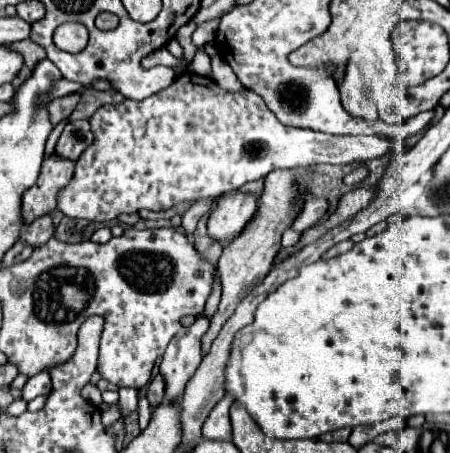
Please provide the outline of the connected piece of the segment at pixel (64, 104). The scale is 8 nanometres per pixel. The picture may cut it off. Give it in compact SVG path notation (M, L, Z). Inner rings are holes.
M73 92L73 94L67 94L63 98L55 98L51 104L49 104L49 118L59 124L63 118L69 118L69 114L75 110L75 106L79 104L81 100L81 94L79 92Z

